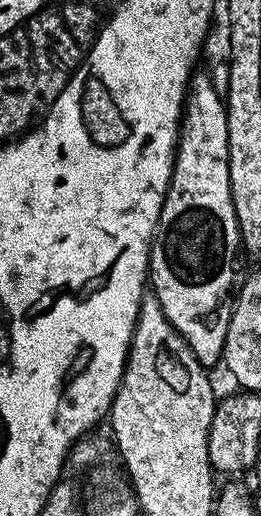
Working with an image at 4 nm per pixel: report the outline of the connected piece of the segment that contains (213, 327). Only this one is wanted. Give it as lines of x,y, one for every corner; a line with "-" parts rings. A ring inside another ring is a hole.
197,71
190,81
190,91
184,102
184,114
180,122
180,139
176,141
176,160
172,164
172,181
152,234
152,251
148,258
150,288
156,301
162,306
170,326
190,346
190,350
205,366
219,365
224,355
229,309
224,308
228,291
237,283
236,251
241,251
240,227
234,214
234,202
230,190
230,166
228,165
228,105
216,93
212,80
206,73

